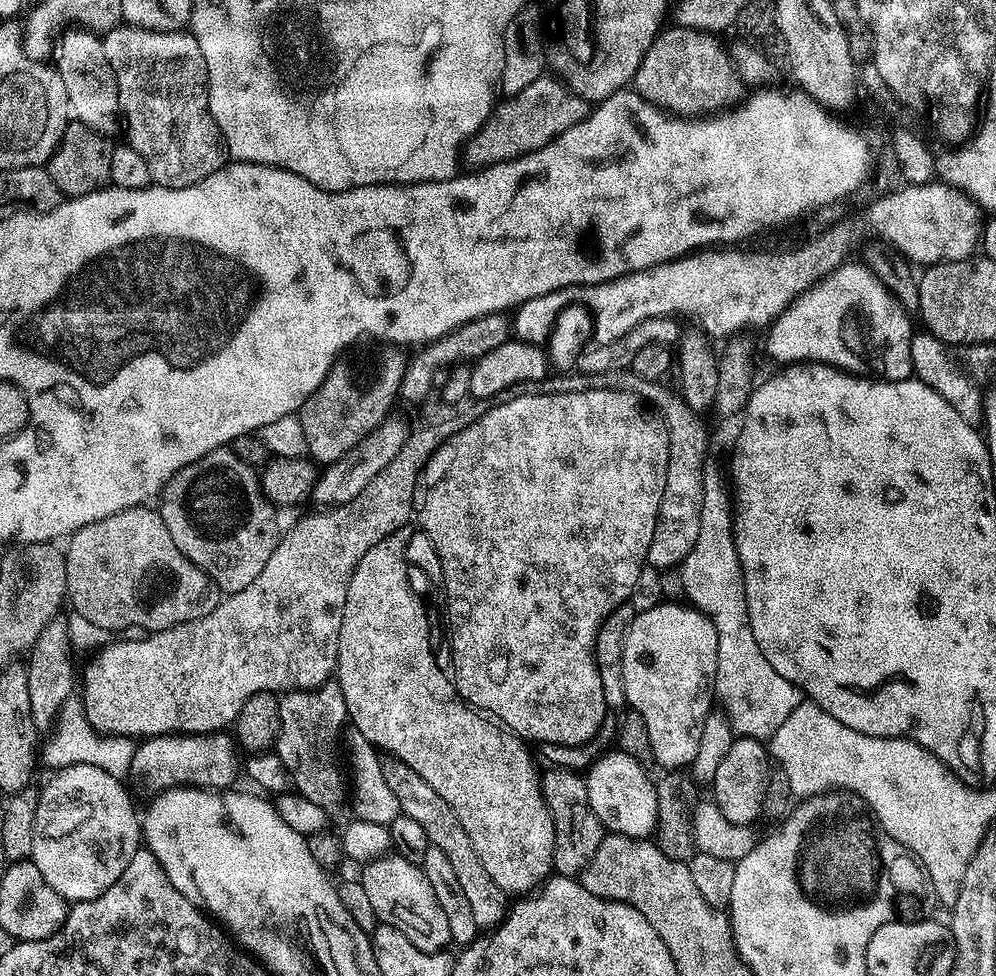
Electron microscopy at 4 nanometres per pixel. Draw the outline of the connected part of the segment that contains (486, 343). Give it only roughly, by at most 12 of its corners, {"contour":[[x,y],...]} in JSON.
{"contour":[[505,313],[472,319],[429,341],[405,367],[400,396],[416,402],[430,374],[505,343]]}

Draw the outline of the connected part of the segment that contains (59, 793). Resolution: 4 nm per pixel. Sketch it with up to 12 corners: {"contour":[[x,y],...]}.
{"contour":[[74,764],[39,789],[31,861],[69,902],[142,846],[119,776]]}

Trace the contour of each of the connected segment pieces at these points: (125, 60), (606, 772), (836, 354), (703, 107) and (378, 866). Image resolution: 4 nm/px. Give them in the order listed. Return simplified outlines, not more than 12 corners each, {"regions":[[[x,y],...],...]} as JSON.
{"regions":[[[184,30],[103,33],[127,143],[152,184],[224,167]],[[613,750],[586,772],[588,805],[609,833],[648,838],[653,777]],[[845,262],[772,321],[781,365],[904,380],[909,313]],[[665,27],[636,71],[680,118],[736,108],[746,86],[713,33]],[[389,854],[360,885],[379,923],[418,950],[449,947],[446,914],[417,861]]]}

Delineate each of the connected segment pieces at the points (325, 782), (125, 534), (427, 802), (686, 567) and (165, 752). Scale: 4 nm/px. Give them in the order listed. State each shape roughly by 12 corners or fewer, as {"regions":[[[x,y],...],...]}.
{"regions":[[[340,685],[279,697],[274,751],[324,812],[346,800]],[[155,507],[67,537],[67,603],[109,634],[201,620],[220,589]],[[406,762],[381,768],[401,813],[446,854],[477,929],[497,928],[509,893],[490,878],[458,814]],[[708,508],[678,584],[718,630],[714,696],[761,742],[802,703],[750,630],[736,544]],[[227,731],[150,736],[131,779],[149,793],[228,790],[241,775]]]}

